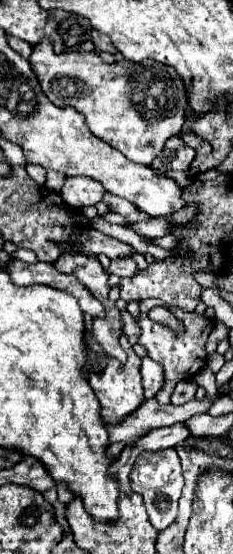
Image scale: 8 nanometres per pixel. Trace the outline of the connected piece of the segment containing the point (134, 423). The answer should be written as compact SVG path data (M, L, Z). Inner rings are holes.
M207 398L201 402L191 400L183 406L173 406L173 404L163 406L157 400L145 400L133 414L129 414L129 418L125 418L125 422L119 422L119 426L105 424L105 428L109 432L109 442L133 444L141 436L149 434L151 430L183 422L183 420L191 418L193 414L207 412L209 406L211 406L211 402Z

